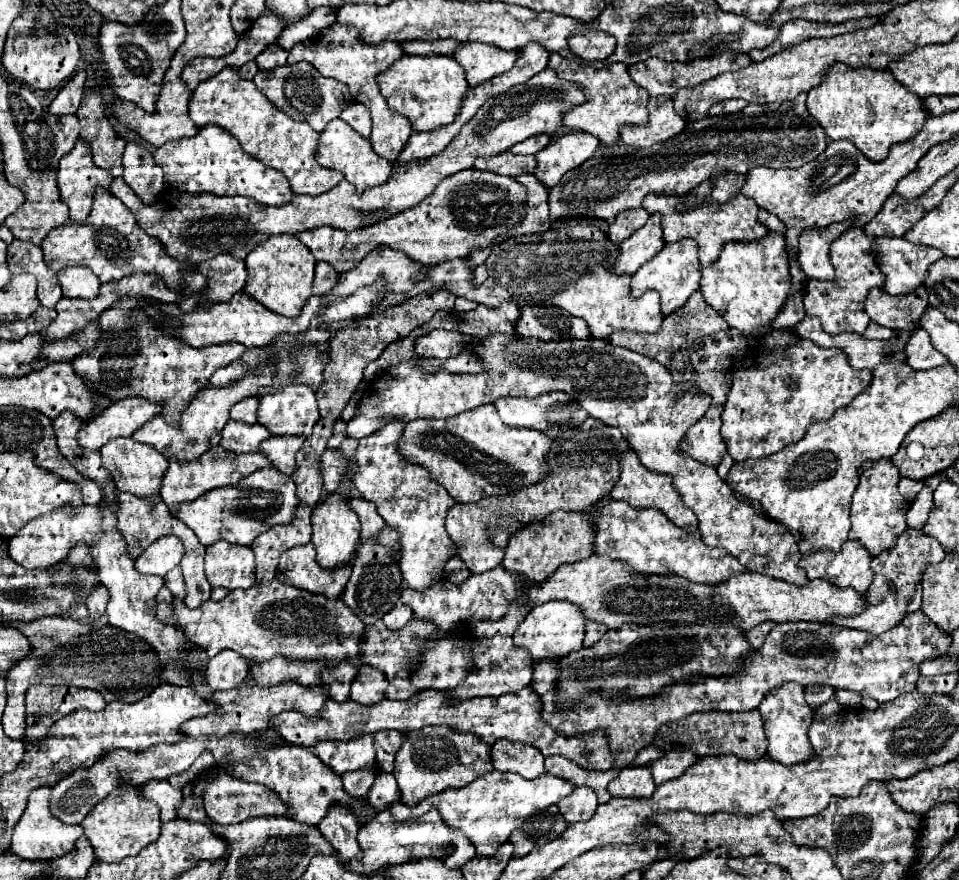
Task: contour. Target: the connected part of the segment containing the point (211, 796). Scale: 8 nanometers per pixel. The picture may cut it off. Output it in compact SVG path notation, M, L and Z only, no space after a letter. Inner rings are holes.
M220 773L212 783L208 783L206 793L204 793L204 807L206 807L208 817L220 825L236 825L250 817L262 817L262 815L282 817L286 813L284 803L280 803L278 795L274 795L268 787L230 777L226 773Z

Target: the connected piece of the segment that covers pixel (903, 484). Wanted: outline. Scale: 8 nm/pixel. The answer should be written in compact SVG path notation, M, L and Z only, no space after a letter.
M900 479L900 483L898 483L900 495L904 499L908 499L908 501L912 501L920 493L922 487L924 487L924 483L922 481L914 481L914 479Z

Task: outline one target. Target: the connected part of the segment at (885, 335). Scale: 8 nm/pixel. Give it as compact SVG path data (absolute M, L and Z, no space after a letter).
M874 321L868 325L868 331L864 331L864 337L866 337L866 339L882 339L882 341L886 341L886 339L890 339L892 335L894 335L892 329L886 329L886 327L882 327L882 325L874 323Z

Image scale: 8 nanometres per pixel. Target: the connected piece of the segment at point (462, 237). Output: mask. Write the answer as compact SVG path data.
M466 169L442 179L440 185L436 185L436 191L420 205L376 225L356 231L342 231L324 225L302 231L296 237L312 251L316 261L330 263L338 273L356 267L374 247L380 245L402 251L416 263L442 263L448 259L466 257L472 249L492 245L500 233L512 229L524 217L526 203L504 203L504 195L518 195L518 183L512 177Z

